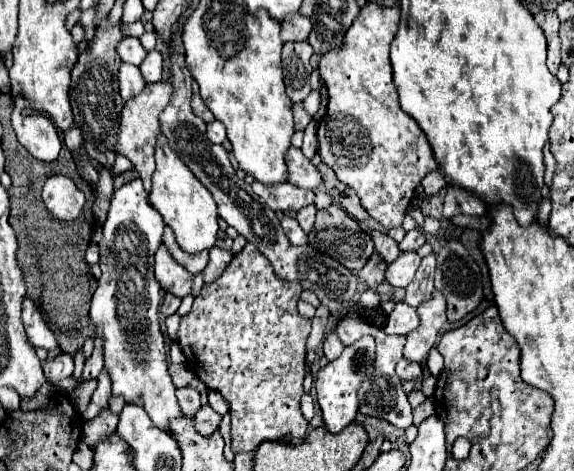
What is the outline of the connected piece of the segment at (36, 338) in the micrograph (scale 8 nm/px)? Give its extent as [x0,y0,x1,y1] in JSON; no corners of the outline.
[22,297,58,351]

